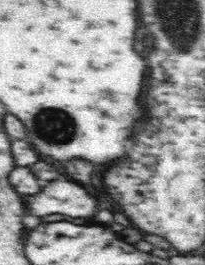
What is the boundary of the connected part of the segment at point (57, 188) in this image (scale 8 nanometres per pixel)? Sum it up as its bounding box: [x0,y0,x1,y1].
[24,181,96,217]

